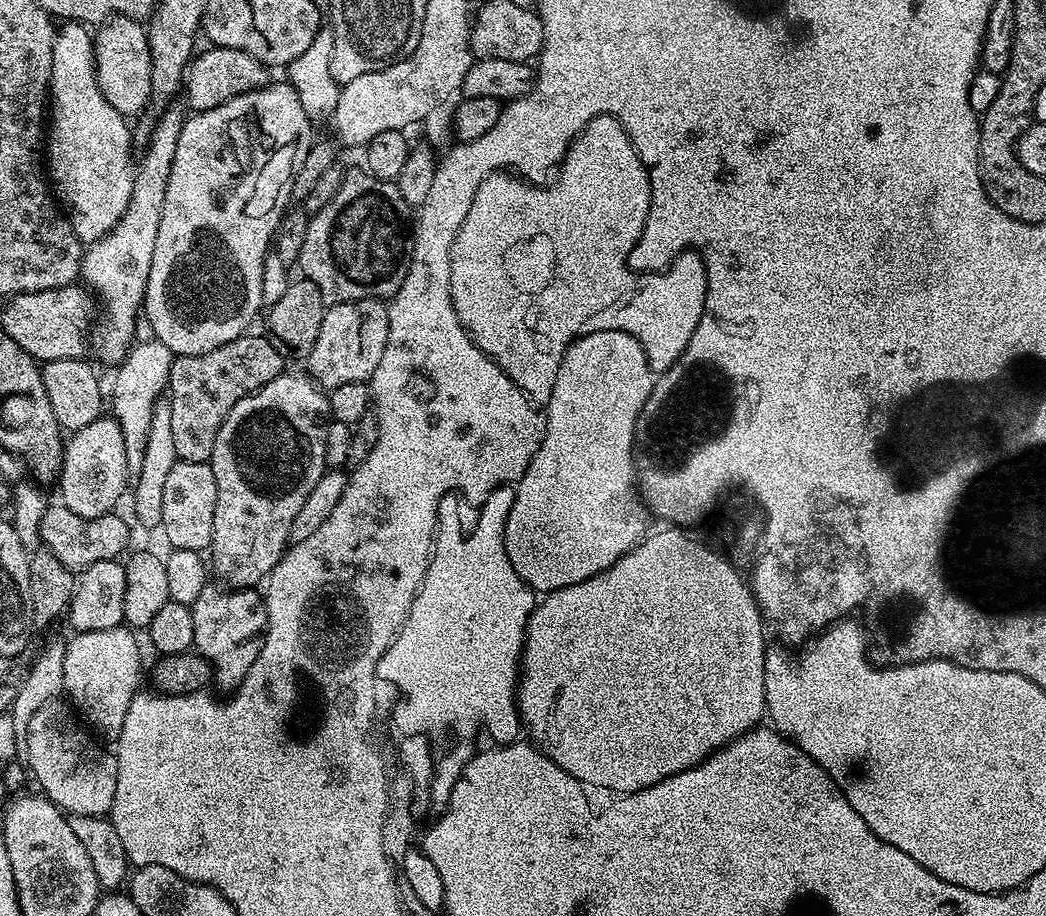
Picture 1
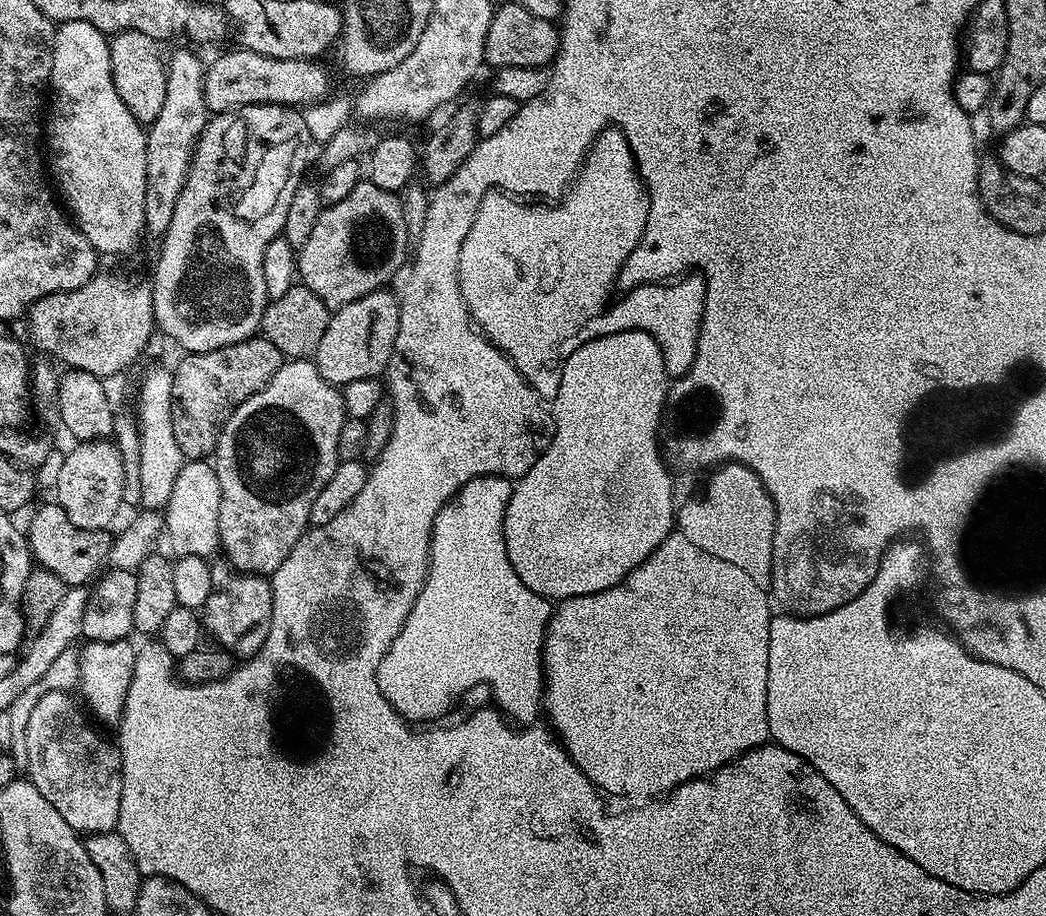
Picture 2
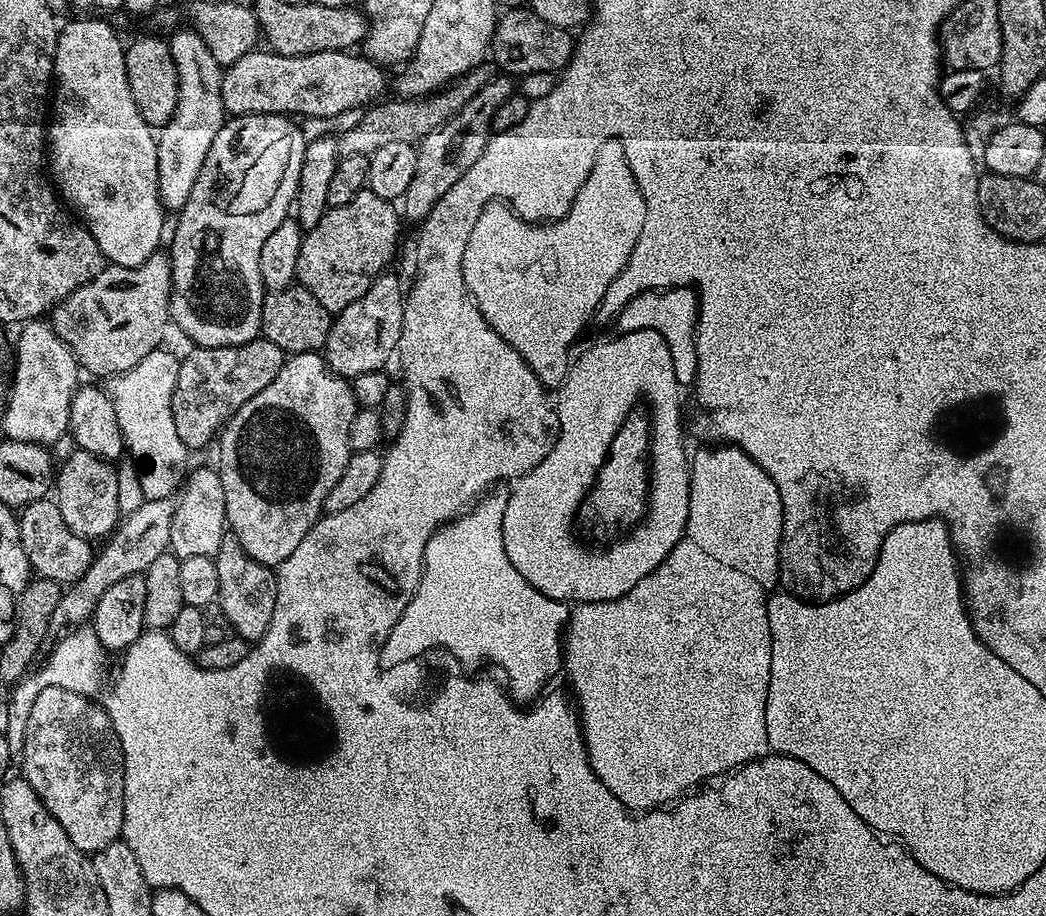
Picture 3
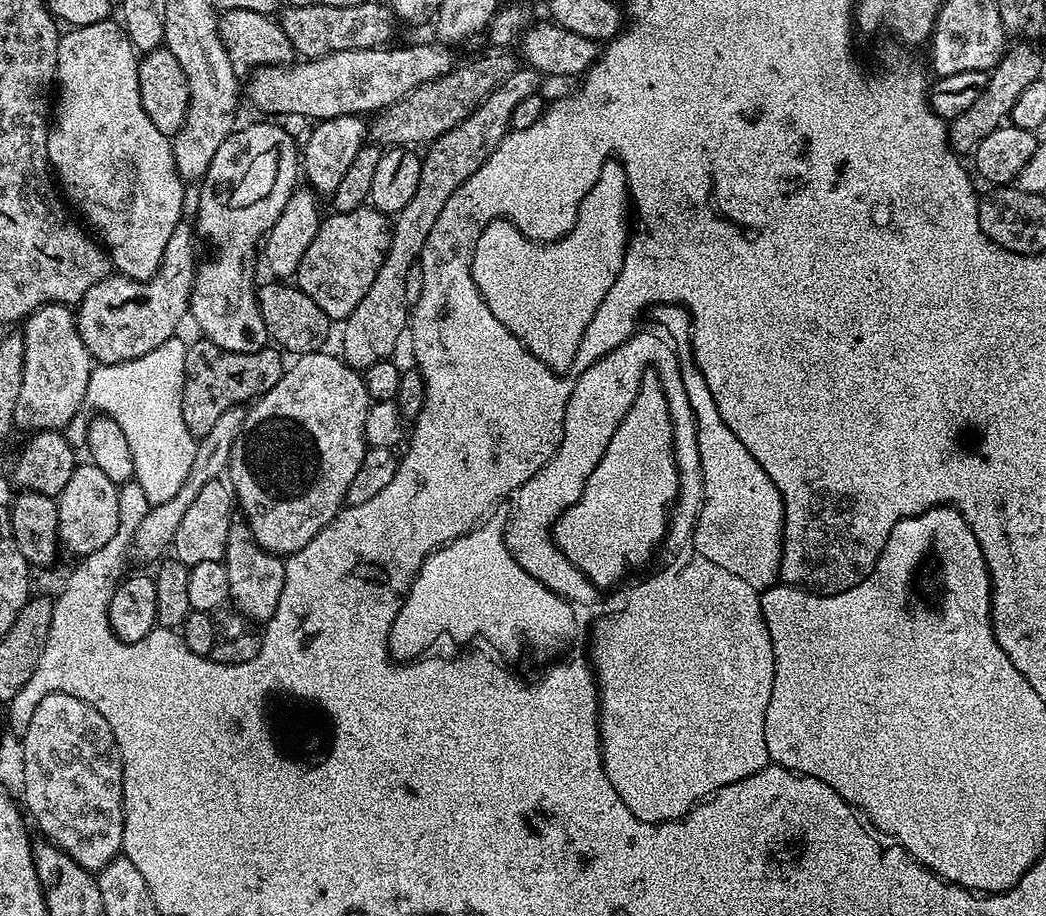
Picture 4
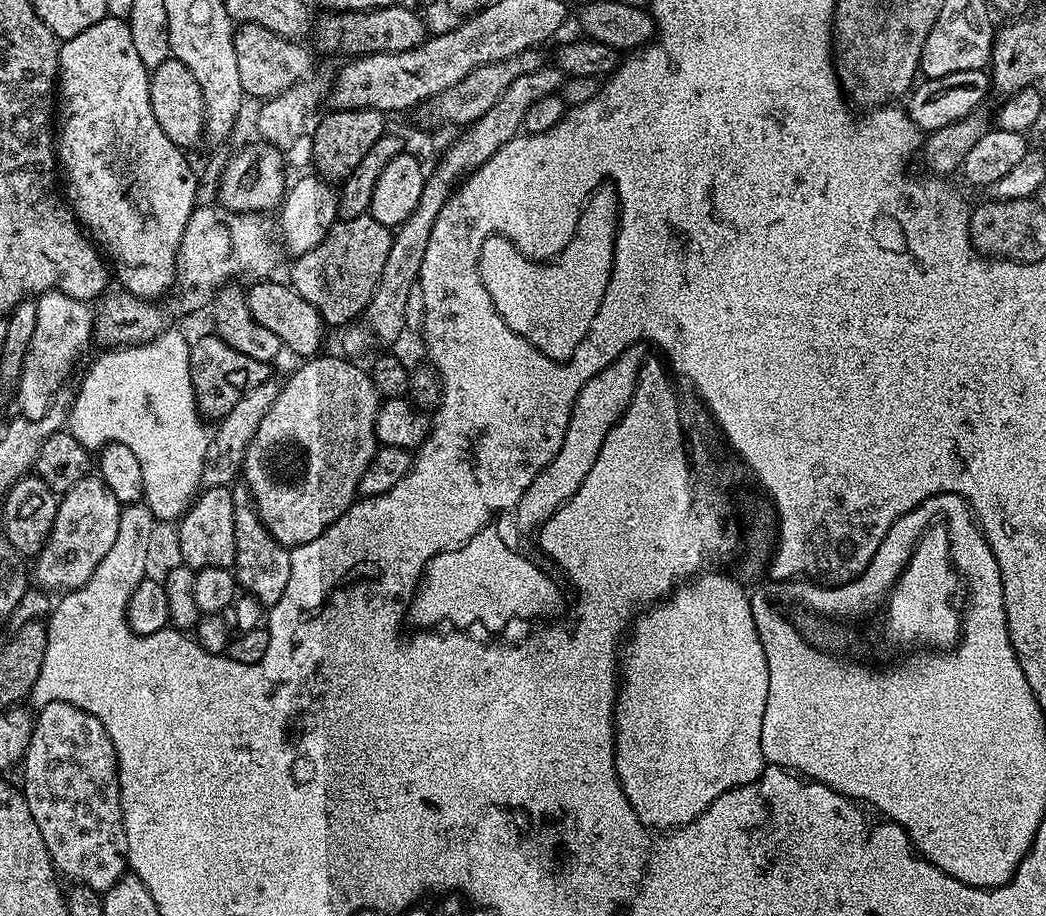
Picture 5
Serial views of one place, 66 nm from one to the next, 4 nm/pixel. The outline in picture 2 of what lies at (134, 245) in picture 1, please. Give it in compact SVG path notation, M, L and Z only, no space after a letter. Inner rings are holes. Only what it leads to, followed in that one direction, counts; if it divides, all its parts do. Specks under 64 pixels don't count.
M180 48L167 61L168 81L166 82L166 102L162 114L154 118L147 129L146 146L146 218L144 223L149 233L163 234L170 226L174 212L174 202L182 194L188 177L188 167L192 165L192 150L200 131L208 125L210 113L204 101L205 61L200 61L192 52Z

